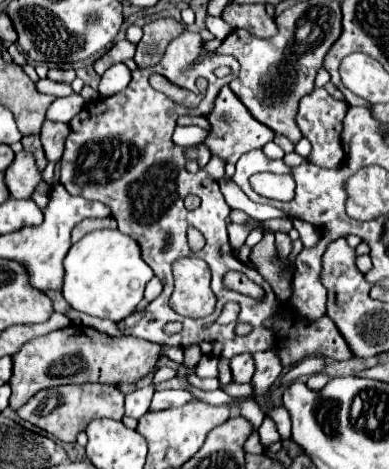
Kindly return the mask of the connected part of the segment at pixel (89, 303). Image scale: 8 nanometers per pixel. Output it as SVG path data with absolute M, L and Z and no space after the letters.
M95 229L87 233L69 249L63 265L65 283L61 293L65 301L81 313L111 321L121 321L131 315L137 303L143 299L147 281L153 279L151 267L141 259L137 241L119 229Z

